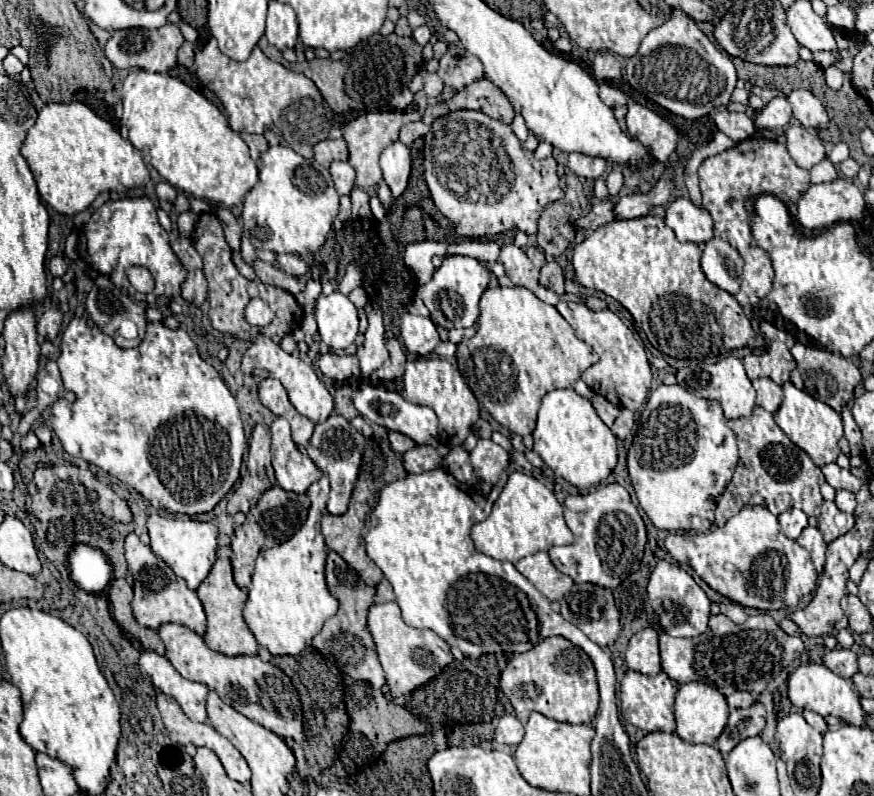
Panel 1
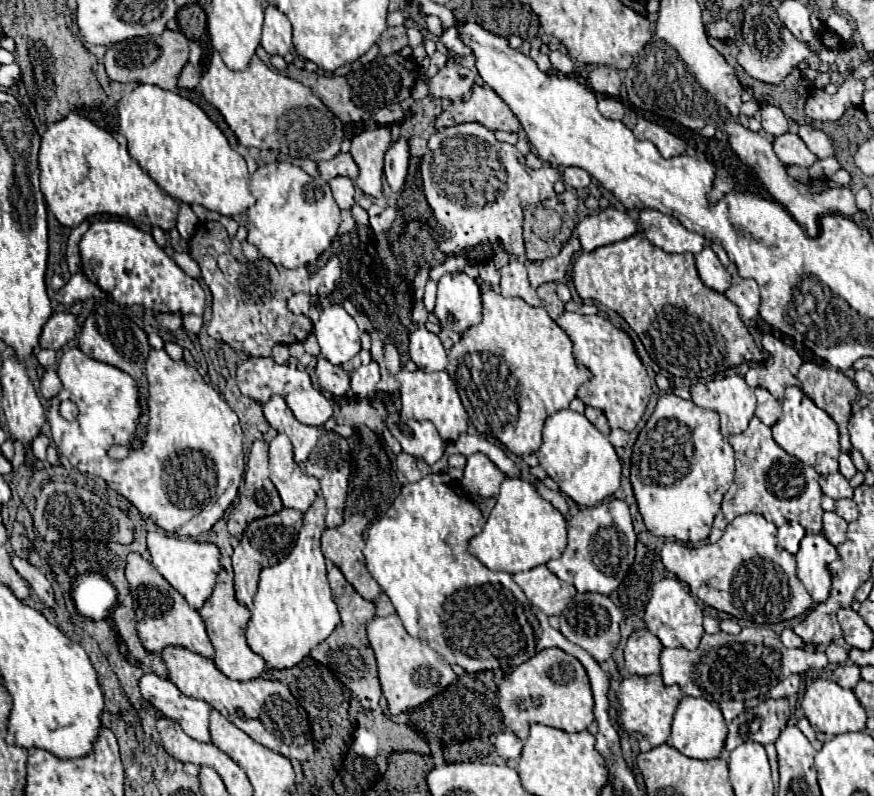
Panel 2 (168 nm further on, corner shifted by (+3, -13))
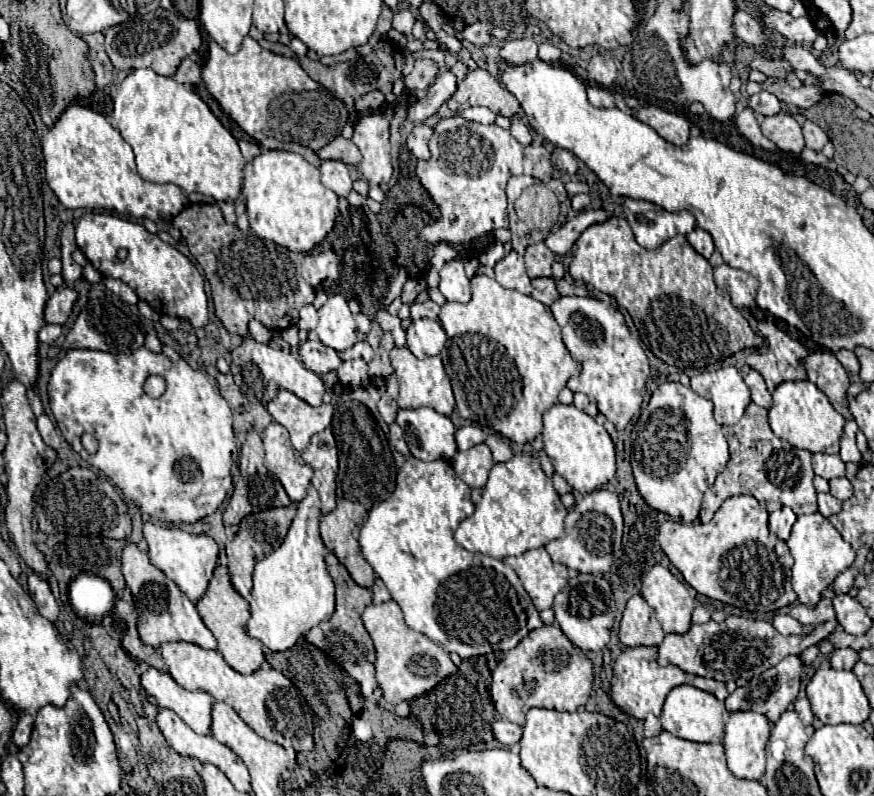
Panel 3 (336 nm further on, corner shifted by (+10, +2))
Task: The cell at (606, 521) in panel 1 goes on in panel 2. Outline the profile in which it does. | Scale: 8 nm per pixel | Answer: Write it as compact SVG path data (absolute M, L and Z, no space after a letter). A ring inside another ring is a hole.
M608 499L608 501L602 501L602 503L594 505L594 507L580 509L578 513L574 513L568 519L568 547L562 553L560 559L548 561L546 567L556 577L560 577L562 581L572 583L578 589L578 593L592 591L592 593L610 595L624 581L628 569L634 563L634 555L636 555L636 533L634 533L634 527L632 527L628 505L624 501L620 501L620 499Z

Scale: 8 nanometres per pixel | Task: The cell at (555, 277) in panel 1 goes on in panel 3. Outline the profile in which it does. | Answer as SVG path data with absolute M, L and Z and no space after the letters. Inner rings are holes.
M535 278L533 280L533 292L531 296L547 306L551 306L557 298L559 298L559 292L555 288L555 282L553 278Z

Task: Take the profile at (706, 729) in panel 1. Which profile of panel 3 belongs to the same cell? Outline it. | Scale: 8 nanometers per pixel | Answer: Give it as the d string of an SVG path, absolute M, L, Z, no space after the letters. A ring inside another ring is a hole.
M681 684L679 688L673 688L665 700L663 712L661 712L661 724L663 730L671 732L673 736L679 736L683 740L691 742L721 742L725 732L725 704L719 702L709 692L703 692L691 684Z

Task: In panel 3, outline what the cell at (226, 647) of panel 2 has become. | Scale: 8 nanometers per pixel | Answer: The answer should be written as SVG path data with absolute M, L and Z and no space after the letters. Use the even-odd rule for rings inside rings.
M225 566L215 568L215 574L211 578L207 592L197 602L197 610L199 610L199 616L203 618L203 622L207 624L207 628L211 628L213 636L217 638L219 652L223 654L225 662L233 670L237 670L241 674L253 674L255 670L259 670L259 666L265 662L263 644L255 638L249 638L249 634L245 630L247 620L249 620L249 602L233 588L233 584L229 580L229 572Z

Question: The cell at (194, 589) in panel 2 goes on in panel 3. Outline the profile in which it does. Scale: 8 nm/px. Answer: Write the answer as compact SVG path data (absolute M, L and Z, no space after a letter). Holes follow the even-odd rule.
M147 522L143 526L143 538L149 544L149 556L151 562L167 576L171 578L181 592L187 594L187 598L195 604L207 590L209 580L213 576L213 570L217 566L217 544L207 534L187 534L179 528L167 528L159 524Z

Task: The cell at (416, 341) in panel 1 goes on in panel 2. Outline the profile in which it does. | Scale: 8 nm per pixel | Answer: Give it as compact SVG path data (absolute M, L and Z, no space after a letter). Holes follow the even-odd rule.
M418 327L410 333L408 355L422 371L444 371L448 365L446 349L442 347L438 335L430 333L426 327Z

